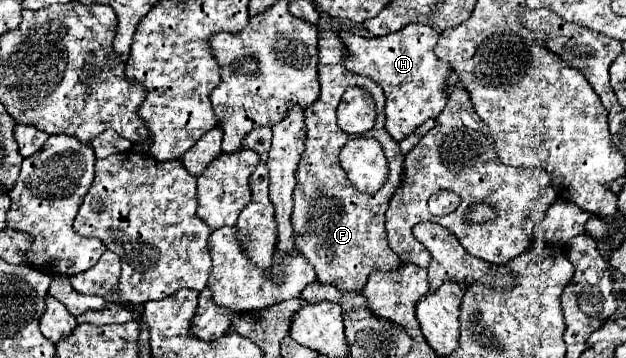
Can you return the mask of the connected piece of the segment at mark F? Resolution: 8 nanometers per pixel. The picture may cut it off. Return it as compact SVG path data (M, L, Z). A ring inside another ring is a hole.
M326 30L326 32L320 32L318 38L320 38L318 42L320 96L316 102L312 102L304 110L304 122L306 122L308 132L306 132L306 148L302 152L302 158L296 170L292 230L294 230L296 250L300 250L306 256L306 260L314 266L318 282L334 284L334 286L340 286L342 290L356 290L366 284L374 268L390 270L390 268L396 268L400 262L398 254L388 246L384 214L388 210L388 202L392 194L400 186L404 156L402 156L398 142L384 128L384 92L380 90L380 86L372 82L370 78L356 76L344 68L342 64L344 46L336 32ZM348 86L364 88L376 104L376 124L372 130L364 132L362 136L368 136L380 142L388 158L390 176L388 176L386 186L374 194L364 194L356 190L338 162L340 148L346 144L350 136L338 128L336 108Z

